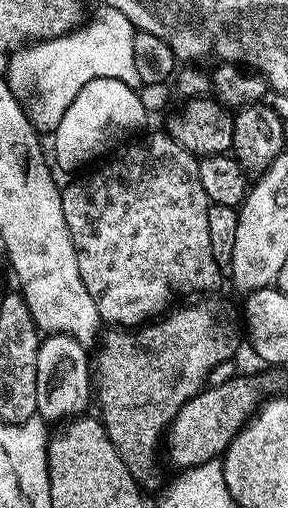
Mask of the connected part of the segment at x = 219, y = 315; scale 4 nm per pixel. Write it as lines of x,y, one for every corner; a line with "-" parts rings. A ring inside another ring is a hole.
211,295
206,299
199,299
196,305
187,305
184,309
178,307
172,308
170,311
162,314
158,319
152,320
150,323
144,323
138,327
128,331
123,327
111,327
102,334
101,342
103,346
99,349
99,354
93,357
93,373
97,378
97,405
99,401
98,416
101,418
105,431
109,435
109,439
113,443
113,447
117,447
117,455
121,455
121,459
125,463
125,467
129,467
129,471
133,475
133,479
139,484
140,489
150,491
159,485
159,457
161,461
161,442
164,440
165,434
171,428
171,420
177,415
177,411
181,411
181,407
185,407
185,403
189,399
193,399
208,384
210,372
219,363
225,363
226,360
236,356
235,352
239,349
239,337
241,341
241,313
238,308
235,309
227,301
218,301
218,296

